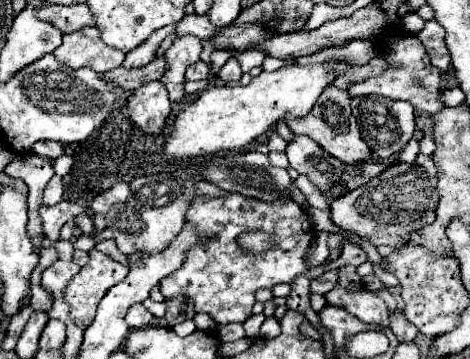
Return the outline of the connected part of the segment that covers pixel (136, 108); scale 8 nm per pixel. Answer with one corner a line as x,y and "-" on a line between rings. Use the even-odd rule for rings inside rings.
159,80
147,82
133,92
127,110
129,118
141,132
149,136
159,136
163,132
167,116
171,114
171,102
165,86
161,86

